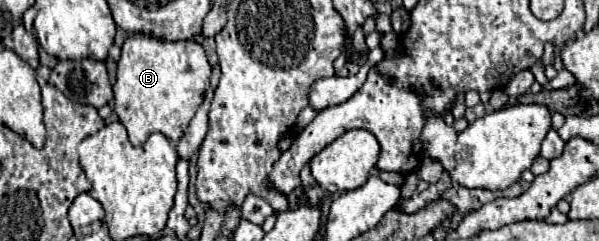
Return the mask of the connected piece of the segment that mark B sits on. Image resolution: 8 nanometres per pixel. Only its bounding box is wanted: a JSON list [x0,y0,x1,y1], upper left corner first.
[115,33,211,147]

